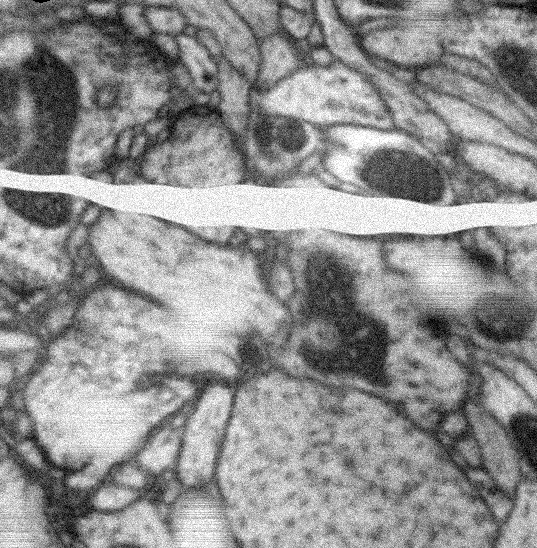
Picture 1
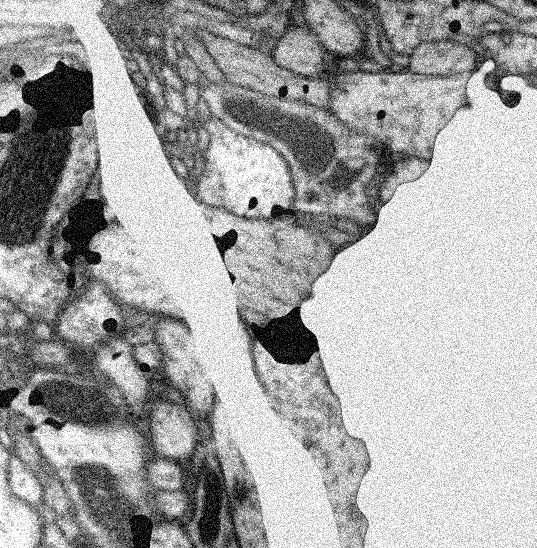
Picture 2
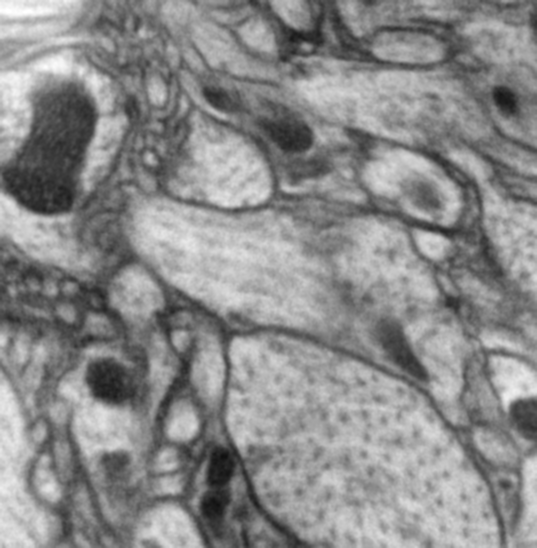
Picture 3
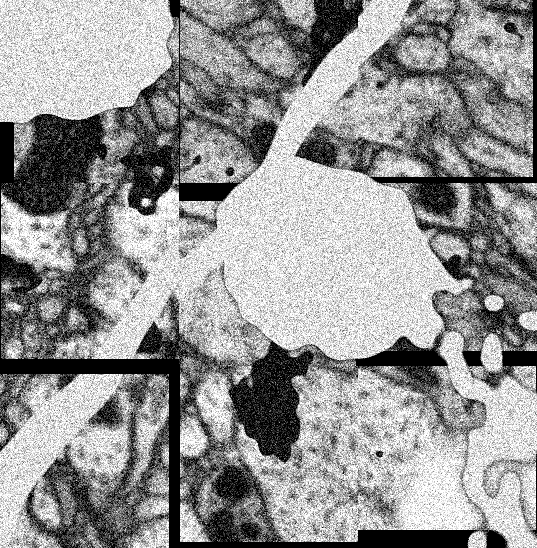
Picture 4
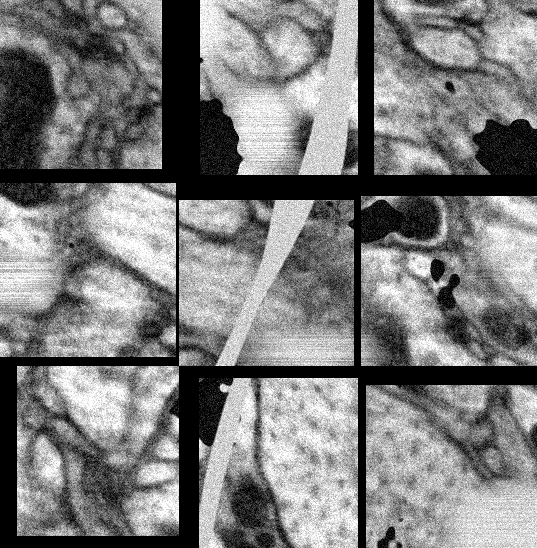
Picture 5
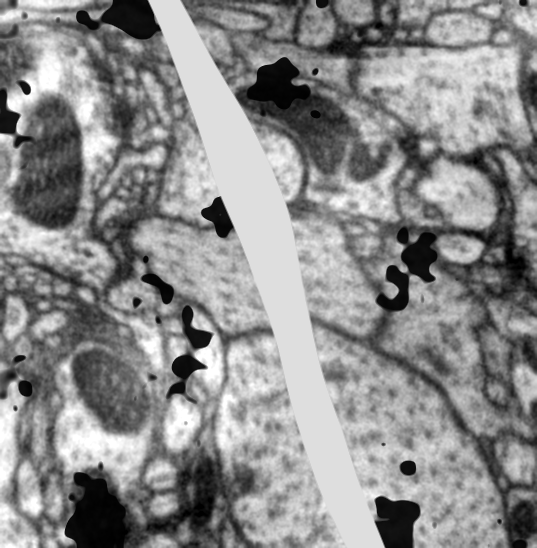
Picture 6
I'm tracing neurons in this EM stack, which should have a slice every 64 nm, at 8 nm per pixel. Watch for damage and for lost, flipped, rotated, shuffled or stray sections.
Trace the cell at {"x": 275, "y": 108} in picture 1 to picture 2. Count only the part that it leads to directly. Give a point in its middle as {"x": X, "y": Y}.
{"x": 431, "y": 117}

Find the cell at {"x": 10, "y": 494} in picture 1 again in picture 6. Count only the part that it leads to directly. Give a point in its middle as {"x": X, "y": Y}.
{"x": 29, "y": 500}

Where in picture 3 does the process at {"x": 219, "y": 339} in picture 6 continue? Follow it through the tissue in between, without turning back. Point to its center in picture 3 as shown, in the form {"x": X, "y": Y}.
{"x": 206, "y": 371}

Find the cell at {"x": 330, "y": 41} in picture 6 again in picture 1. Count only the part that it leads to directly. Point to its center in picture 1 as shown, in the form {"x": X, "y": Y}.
{"x": 279, "y": 57}

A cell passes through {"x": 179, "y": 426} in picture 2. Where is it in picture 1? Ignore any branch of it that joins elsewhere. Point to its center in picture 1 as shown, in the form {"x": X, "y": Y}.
{"x": 158, "y": 455}

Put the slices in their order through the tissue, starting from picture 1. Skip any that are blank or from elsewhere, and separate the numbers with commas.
1, 5, 4, 3, 2, 6

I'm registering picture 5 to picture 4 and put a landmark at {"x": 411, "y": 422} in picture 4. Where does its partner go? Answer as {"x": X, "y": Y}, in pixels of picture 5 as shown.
{"x": 422, "y": 442}

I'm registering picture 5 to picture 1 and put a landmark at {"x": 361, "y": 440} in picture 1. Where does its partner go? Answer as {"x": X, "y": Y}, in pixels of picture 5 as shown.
{"x": 392, "y": 451}

